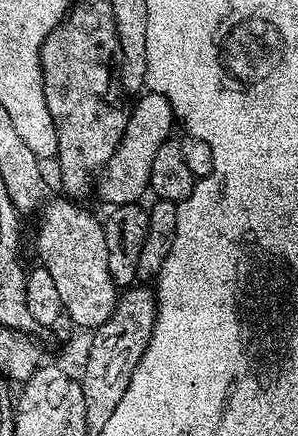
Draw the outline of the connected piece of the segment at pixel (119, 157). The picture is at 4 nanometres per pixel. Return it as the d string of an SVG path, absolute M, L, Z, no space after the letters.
M146 92L140 98L137 106L132 106L129 113L129 122L121 136L119 147L111 155L104 169L100 170L101 182L96 182L95 189L101 192L101 197L106 201L106 206L131 205L142 200L141 196L149 189L151 179L151 162L155 160L155 154L159 147L163 147L165 141L170 140L169 133L175 126L173 108L167 99L158 93Z

